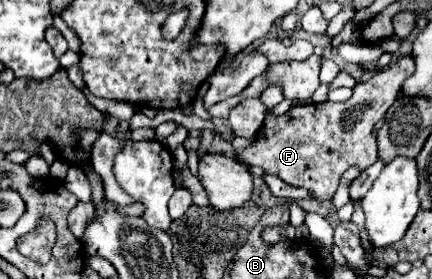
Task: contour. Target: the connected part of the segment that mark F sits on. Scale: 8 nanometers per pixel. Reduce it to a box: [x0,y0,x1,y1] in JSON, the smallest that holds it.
[239,56,413,200]

